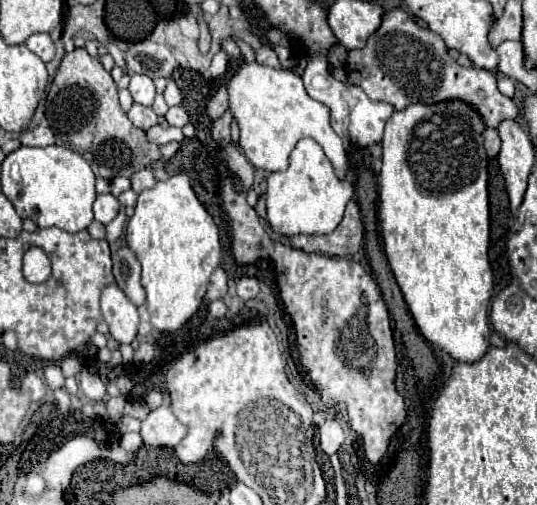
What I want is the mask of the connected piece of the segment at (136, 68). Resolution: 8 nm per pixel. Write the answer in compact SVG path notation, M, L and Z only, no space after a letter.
M146 39L146 45L132 43L124 49L124 61L130 73L142 73L150 79L156 77L170 77L172 71L178 67L170 47L162 43L154 43Z

